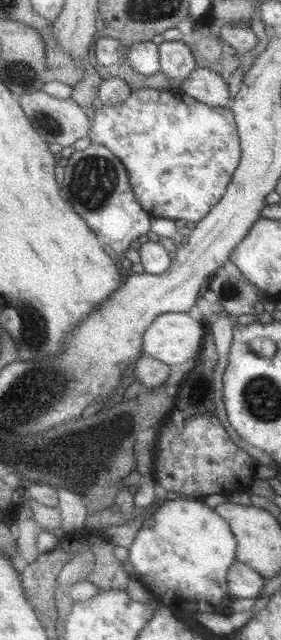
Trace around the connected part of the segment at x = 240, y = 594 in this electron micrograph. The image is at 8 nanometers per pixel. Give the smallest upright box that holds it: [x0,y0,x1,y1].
[227,560,264,599]

